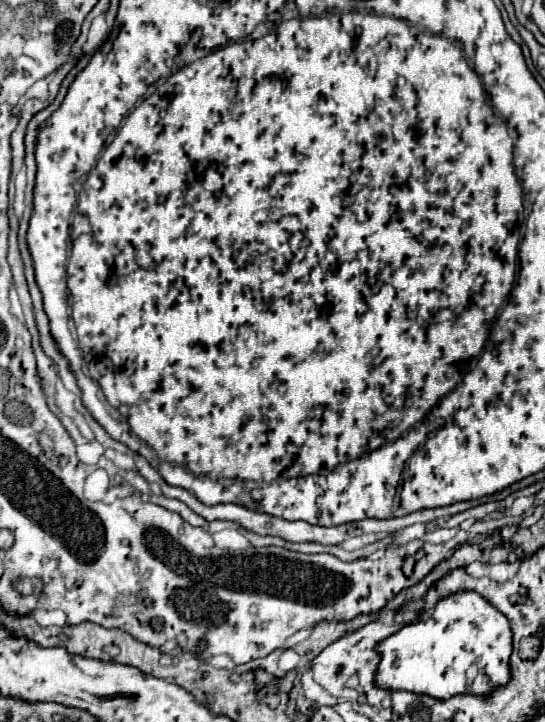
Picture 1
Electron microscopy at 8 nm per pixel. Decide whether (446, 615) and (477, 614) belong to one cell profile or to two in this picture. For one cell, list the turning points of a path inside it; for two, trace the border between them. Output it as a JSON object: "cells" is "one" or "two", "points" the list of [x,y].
{"cells":"one","points":[[462,611]]}

